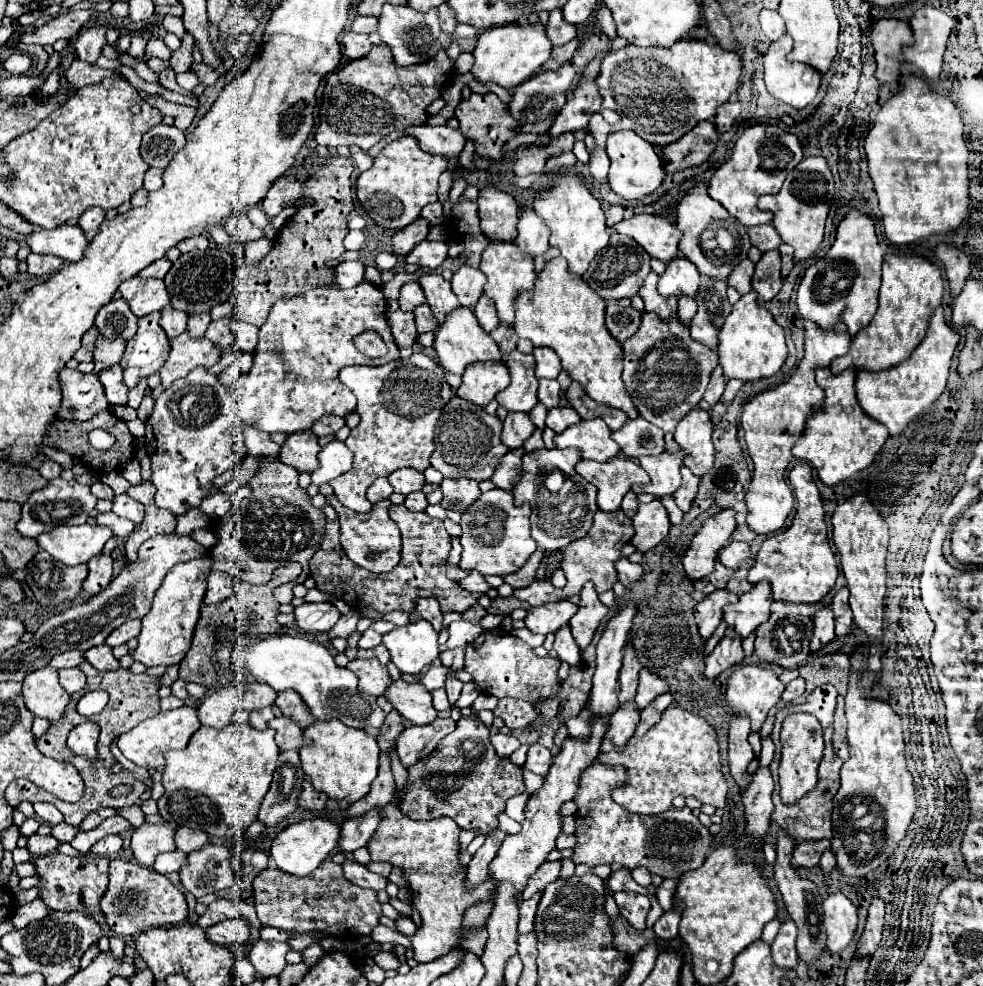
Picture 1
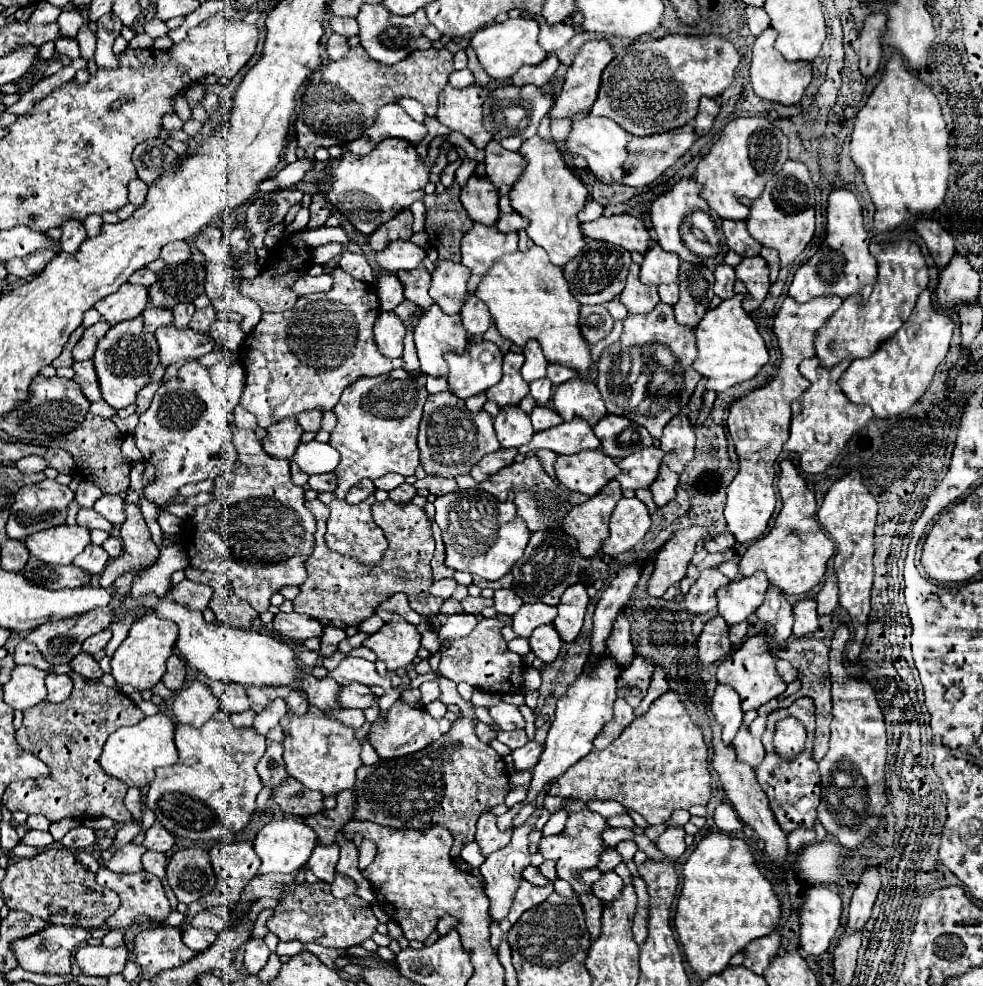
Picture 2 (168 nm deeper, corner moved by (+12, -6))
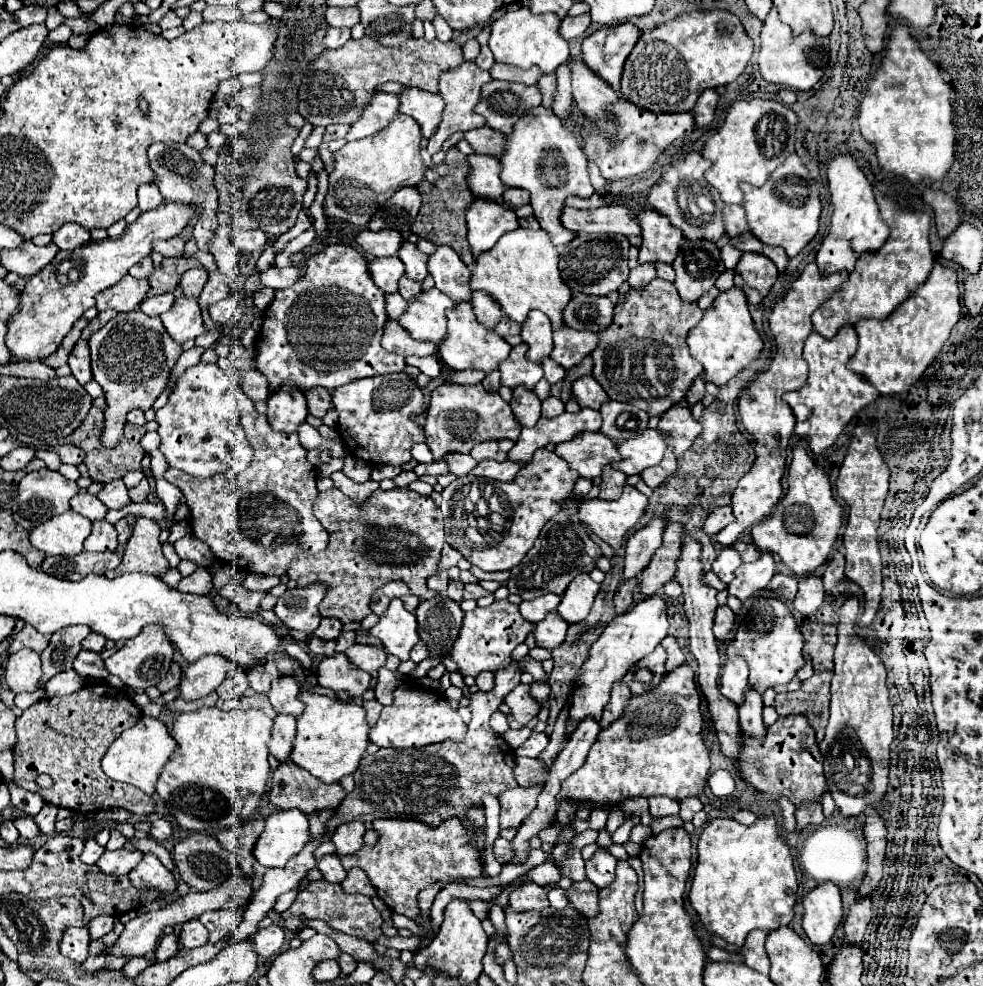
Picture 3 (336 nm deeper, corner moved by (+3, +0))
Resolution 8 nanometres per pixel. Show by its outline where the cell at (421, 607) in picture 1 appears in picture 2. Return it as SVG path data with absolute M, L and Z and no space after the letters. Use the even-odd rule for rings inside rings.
M394 594L394 596L386 598L384 604L378 604L376 614L378 614L382 620L390 620L390 616L400 614L404 620L408 620L408 622L414 624L414 626L418 626L420 620L422 620L422 616L416 614L416 612L410 608L406 594Z

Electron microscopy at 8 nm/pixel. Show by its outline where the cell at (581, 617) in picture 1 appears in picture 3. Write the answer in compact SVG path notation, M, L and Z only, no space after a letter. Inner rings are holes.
M579 574L579 578L575 578L571 586L567 586L561 604L557 606L559 616L569 624L577 624L585 620L597 592L599 592L599 584L593 582L589 574Z

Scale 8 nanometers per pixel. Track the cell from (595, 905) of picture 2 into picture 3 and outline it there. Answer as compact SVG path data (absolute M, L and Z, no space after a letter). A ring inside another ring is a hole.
M575 882L567 888L567 898L583 916L595 918L599 914L599 888L591 882Z

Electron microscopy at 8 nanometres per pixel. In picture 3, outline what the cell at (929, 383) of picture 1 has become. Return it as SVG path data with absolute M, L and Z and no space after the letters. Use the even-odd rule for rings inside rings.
M935 264L931 276L907 302L903 302L887 320L863 320L855 326L859 346L849 370L865 378L879 394L891 396L907 392L915 382L921 380L923 372L933 364L937 352L945 346L953 326L961 318L961 294L957 274L951 268Z

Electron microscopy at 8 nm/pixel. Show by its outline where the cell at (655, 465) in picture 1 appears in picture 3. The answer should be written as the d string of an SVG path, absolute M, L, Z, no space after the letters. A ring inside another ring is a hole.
M649 428L645 430L645 434L639 434L639 438L631 438L617 446L623 460L617 462L615 468L625 472L627 476L641 474L645 468L657 466L663 460L667 446L669 444L665 434Z

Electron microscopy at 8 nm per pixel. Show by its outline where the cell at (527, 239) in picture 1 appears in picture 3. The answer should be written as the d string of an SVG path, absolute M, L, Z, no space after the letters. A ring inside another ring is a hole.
M507 188L503 194L503 200L505 200L505 204L511 204L511 208L519 208L519 206L529 204L529 194L525 190Z

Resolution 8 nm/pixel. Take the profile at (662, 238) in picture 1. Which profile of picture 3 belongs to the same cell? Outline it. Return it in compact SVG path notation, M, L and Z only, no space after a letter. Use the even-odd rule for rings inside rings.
M601 206L595 210L575 210L569 208L561 214L563 226L579 234L625 234L641 236L641 226L625 206Z

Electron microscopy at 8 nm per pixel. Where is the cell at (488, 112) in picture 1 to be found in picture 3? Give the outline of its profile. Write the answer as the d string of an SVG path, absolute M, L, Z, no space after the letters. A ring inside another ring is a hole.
M463 62L463 66L459 66L457 70L449 70L449 72L443 72L439 76L439 94L443 96L445 100L445 110L443 110L443 120L441 120L441 126L439 130L435 132L435 136L428 141L427 150L429 154L433 155L441 150L443 143L453 132L467 132L467 130L473 130L473 128L481 128L485 126L483 122L483 116L479 116L475 112L475 106L479 104L479 98L481 98L481 86L491 82L491 74L477 68L475 62Z

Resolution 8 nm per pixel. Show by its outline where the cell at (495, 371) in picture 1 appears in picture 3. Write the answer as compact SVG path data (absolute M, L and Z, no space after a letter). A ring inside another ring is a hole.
M469 302L457 306L457 310L447 310L447 338L443 340L441 360L453 370L481 370L491 374L509 356L511 346L495 332L481 326L471 310Z

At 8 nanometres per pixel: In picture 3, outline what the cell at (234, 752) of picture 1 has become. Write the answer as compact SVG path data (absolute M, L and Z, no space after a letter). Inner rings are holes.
M199 708L193 712L183 712L175 718L171 734L179 744L179 750L173 754L171 762L163 768L155 790L163 798L171 816L179 822L179 826L191 832L217 834L219 830L239 826L249 820L251 814L261 806L261 798L267 792L269 782L269 752L267 740L271 738L273 720L257 710L231 710L223 712L217 708Z

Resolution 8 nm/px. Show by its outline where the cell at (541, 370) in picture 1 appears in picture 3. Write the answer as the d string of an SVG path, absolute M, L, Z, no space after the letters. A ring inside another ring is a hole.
M539 310L531 312L531 318L527 318L527 322L521 326L521 338L529 346L527 358L531 362L541 364L545 358L549 358L549 354L553 350L551 322L543 312L539 312Z

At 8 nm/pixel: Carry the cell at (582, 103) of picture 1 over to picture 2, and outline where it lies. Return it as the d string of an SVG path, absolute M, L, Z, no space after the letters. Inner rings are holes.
M590 40L590 42L586 42L576 52L576 58L574 58L572 66L566 72L562 92L556 96L556 102L550 110L550 118L576 118L576 116L582 116L584 112L588 112L590 106L594 104L596 96L598 96L600 76L612 60L614 60L614 48L610 46L608 40Z

